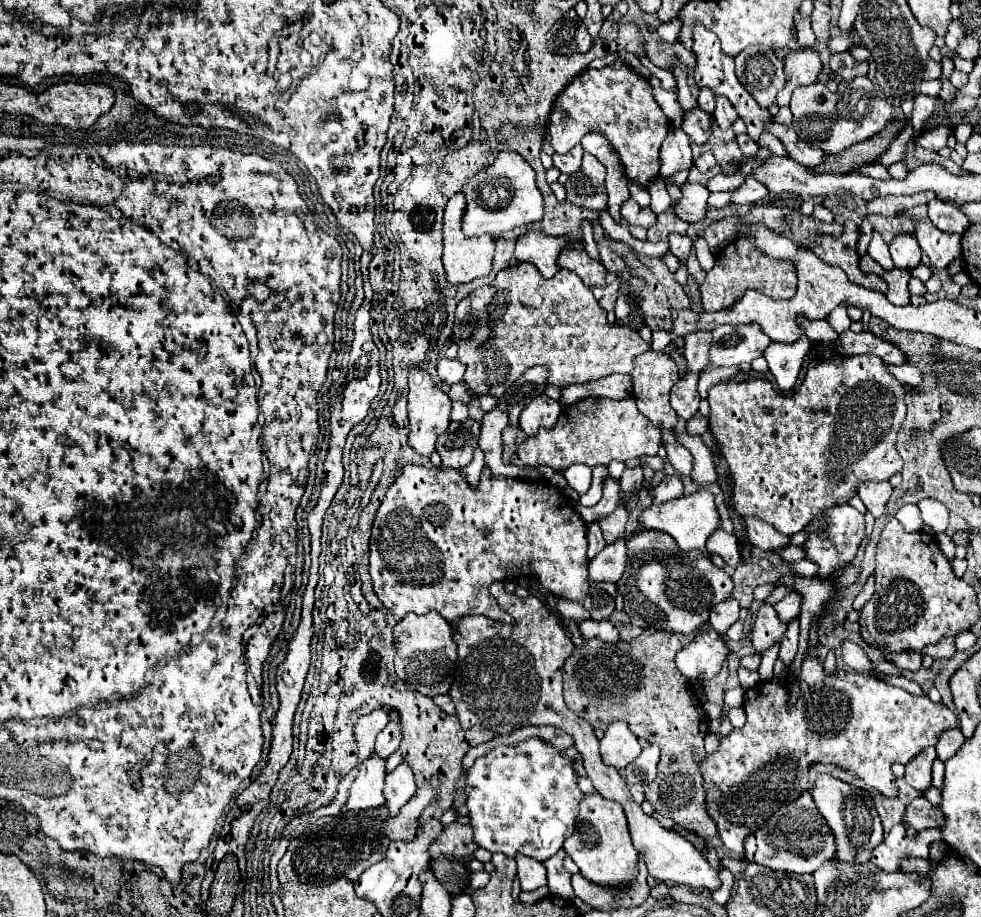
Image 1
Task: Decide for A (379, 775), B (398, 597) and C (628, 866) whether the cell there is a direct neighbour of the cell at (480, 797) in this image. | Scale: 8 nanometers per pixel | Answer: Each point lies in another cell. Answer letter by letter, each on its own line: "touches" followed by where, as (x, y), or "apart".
A: apart
B: apart
C: touches (574, 822)

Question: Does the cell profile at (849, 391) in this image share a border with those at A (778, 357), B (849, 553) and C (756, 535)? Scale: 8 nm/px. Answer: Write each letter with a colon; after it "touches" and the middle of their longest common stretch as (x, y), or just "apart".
A: touches (785, 390)
B: touches (824, 512)
C: touches (769, 524)

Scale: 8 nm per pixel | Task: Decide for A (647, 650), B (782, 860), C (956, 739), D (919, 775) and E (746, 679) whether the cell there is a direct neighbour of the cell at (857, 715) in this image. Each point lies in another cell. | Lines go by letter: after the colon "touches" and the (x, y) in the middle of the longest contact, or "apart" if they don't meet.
A: touches (706, 794)
B: touches (769, 819)
C: touches (944, 730)
D: touches (919, 752)
E: touches (752, 686)

